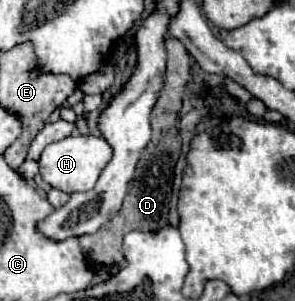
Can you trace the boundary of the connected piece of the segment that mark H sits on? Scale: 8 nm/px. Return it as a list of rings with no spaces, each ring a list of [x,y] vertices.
[[[67,136],[55,144],[49,144],[41,158],[39,158],[39,172],[47,184],[53,188],[59,188],[67,194],[71,192],[87,192],[95,186],[99,174],[109,164],[113,156],[113,148],[107,144],[107,140],[97,136]]]

